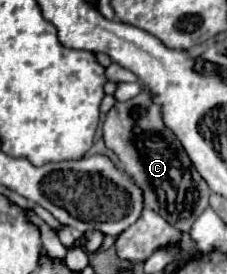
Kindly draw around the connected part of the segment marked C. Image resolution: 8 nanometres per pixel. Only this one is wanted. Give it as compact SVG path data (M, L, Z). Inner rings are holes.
M141 90L127 102L115 102L103 122L103 140L105 146L117 154L127 176L143 190L145 206L175 228L189 232L197 216L207 208L211 190L191 164L181 142L165 128L161 110L151 102L149 90Z

